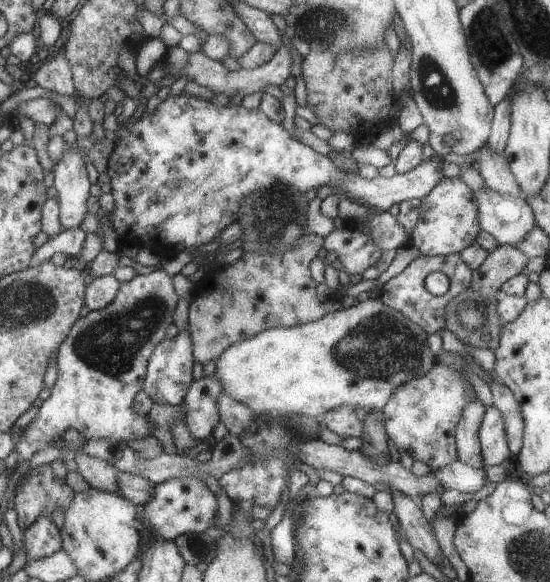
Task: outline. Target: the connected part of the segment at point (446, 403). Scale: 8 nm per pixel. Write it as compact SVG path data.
M438 361L422 378L412 379L410 383L404 383L404 387L398 387L382 410L392 445L422 461L432 472L457 461L455 432L462 419L462 409L472 401L468 391L470 387L462 381L458 371Z

